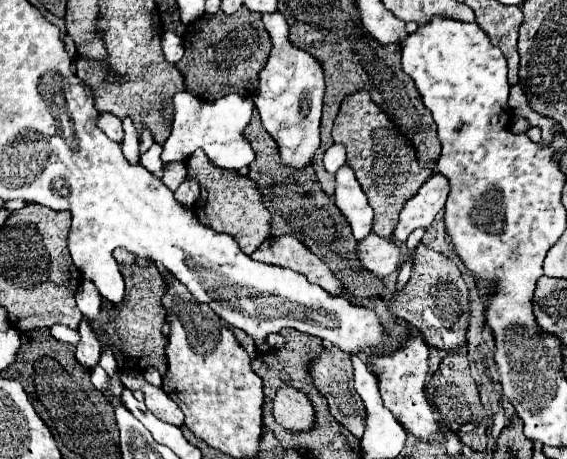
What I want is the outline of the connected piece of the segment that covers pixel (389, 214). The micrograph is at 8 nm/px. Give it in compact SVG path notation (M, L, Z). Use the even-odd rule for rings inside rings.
M357 91L355 95L349 95L349 99L343 99L333 123L333 141L347 147L347 165L355 171L355 177L375 211L373 233L391 237L403 205L431 177L435 165L419 163L411 141L397 131L387 115L371 101L367 91Z

